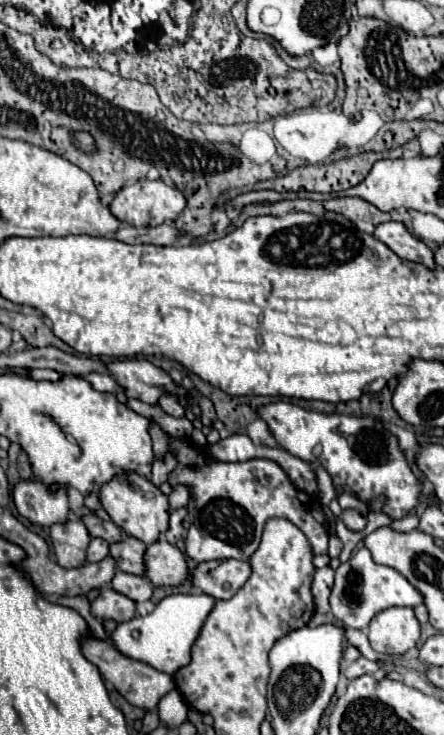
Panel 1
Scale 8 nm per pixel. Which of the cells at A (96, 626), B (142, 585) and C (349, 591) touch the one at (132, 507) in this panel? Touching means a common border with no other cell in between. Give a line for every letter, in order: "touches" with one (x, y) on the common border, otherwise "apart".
A: apart
B: apart
C: apart

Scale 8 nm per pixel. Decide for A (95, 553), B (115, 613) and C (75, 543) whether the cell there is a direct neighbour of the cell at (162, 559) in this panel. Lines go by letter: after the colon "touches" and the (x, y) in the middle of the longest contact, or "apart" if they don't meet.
A: apart
B: apart
C: apart

